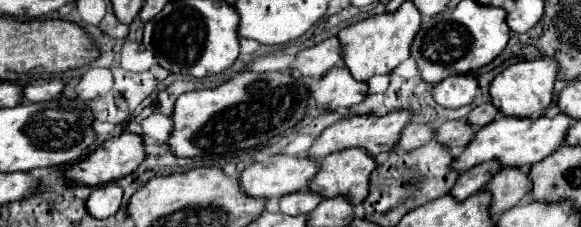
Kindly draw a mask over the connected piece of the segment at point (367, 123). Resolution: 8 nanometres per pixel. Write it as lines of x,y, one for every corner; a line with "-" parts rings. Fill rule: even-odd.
392,110
390,114
386,116
374,116
374,114
364,114
364,116
350,116
350,118
344,118
336,124
332,124
330,128
326,128
318,138
316,142
312,144
312,148
308,150
308,154
316,160
332,154
332,152
340,152
344,148
364,148
368,150
368,154
372,156
378,156
382,152
390,152
394,150
394,146
398,144
400,136
402,136
402,130
410,124
412,120
412,112
410,110

